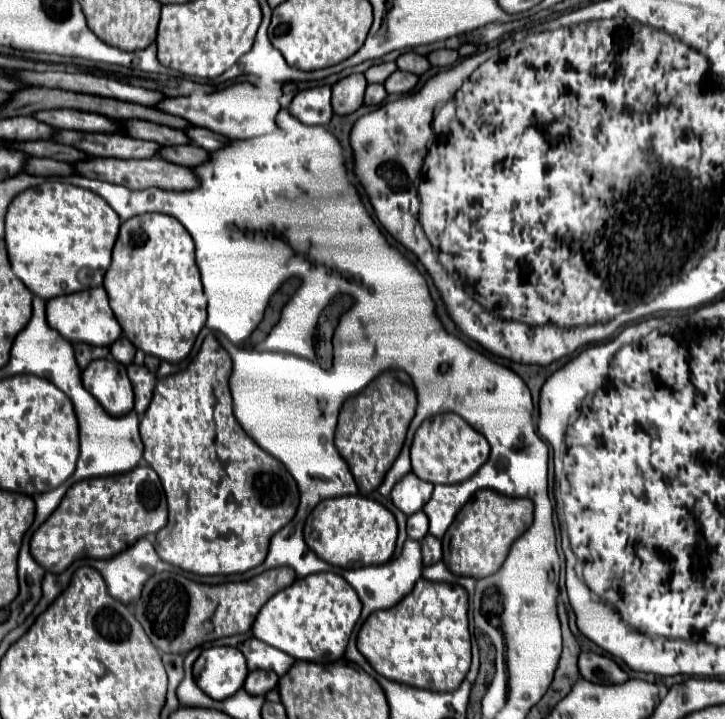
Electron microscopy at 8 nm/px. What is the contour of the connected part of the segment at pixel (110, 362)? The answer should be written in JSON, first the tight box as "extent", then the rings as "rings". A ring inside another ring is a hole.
{"extent":[82,357,134,415],"rings":[[[112,357],[92,361],[82,373],[84,387],[112,415],[124,415],[134,409],[134,393],[126,367]]]}

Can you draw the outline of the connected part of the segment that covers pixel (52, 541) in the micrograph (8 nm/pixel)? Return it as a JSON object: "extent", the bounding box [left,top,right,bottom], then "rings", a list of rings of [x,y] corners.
{"extent":[30,467,168,575],"rings":[[[136,467],[128,473],[94,477],[74,483],[60,507],[38,527],[30,541],[32,557],[46,571],[60,575],[76,559],[110,559],[148,533],[158,533],[168,523],[166,495],[152,467]]]}

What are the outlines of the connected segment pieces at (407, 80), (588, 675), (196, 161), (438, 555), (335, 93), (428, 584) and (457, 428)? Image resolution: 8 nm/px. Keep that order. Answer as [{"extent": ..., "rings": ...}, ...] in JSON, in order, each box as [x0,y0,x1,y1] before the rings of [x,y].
[{"extent":[384,71,418,95],"rings":[[[394,71],[394,73],[386,79],[384,87],[386,87],[388,93],[400,95],[400,93],[408,93],[410,89],[414,89],[416,83],[418,83],[418,75],[406,73],[406,71]]]},{"extent":[578,653,630,685],"rings":[[[582,653],[578,667],[580,667],[580,673],[586,681],[600,683],[600,685],[624,683],[630,679],[630,675],[612,657],[606,657],[606,655]]]},{"extent":[160,145,210,167],"rings":[[[178,145],[178,147],[162,147],[160,149],[160,157],[166,159],[166,161],[172,161],[172,163],[178,163],[178,165],[184,165],[184,167],[198,167],[202,163],[206,163],[210,157],[208,157],[208,151],[196,147],[196,145]]]},{"extent":[422,535,442,565],"rings":[[[426,535],[422,541],[422,557],[424,557],[424,565],[434,565],[442,559],[442,543],[438,537]]]},{"extent":[332,75,366,115],"rings":[[[350,75],[342,81],[338,81],[332,87],[332,107],[336,115],[350,115],[354,113],[362,101],[364,101],[364,89],[366,89],[364,75]]]},{"extent":[358,579,472,691],"rings":[[[420,579],[398,605],[374,611],[364,621],[358,633],[358,649],[386,679],[432,691],[458,689],[472,661],[466,589]]]},{"extent":[412,413,490,485],"rings":[[[440,413],[426,419],[414,435],[412,471],[428,483],[452,485],[472,477],[488,461],[488,455],[490,455],[490,445],[482,433],[470,427],[456,413]]]}]

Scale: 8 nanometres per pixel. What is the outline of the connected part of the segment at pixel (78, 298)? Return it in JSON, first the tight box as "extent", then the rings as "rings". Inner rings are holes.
{"extent":[46,287,122,347],"rings":[[[94,287],[94,289],[50,299],[46,303],[46,317],[48,317],[50,327],[56,329],[64,339],[68,339],[72,343],[84,341],[88,345],[106,347],[106,345],[112,345],[112,341],[116,341],[122,335],[122,327],[118,325],[114,311],[108,305],[108,295],[102,287]]]}

